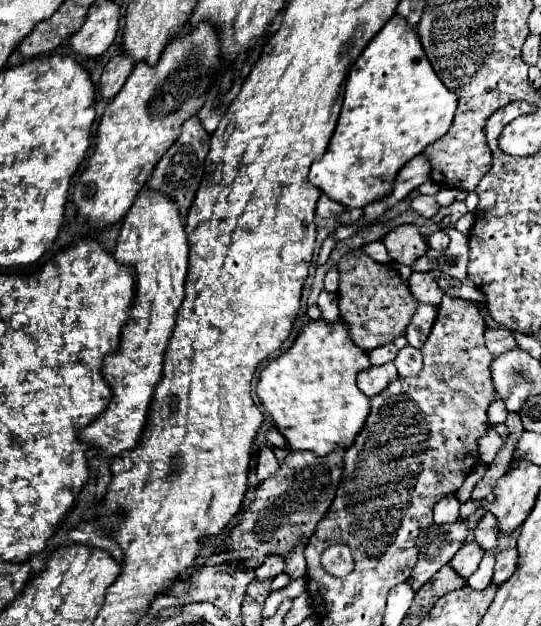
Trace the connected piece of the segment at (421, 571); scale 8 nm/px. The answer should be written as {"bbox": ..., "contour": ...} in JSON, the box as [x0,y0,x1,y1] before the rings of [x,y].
{"bbox":[408,522,468,592],"contour":[[[452,522],[452,524],[444,524],[444,526],[432,524],[418,536],[416,546],[418,546],[420,558],[408,580],[408,584],[414,592],[418,592],[428,580],[432,580],[432,576],[444,564],[448,564],[452,560],[452,556],[462,548],[466,532],[468,532],[466,522]]]}

